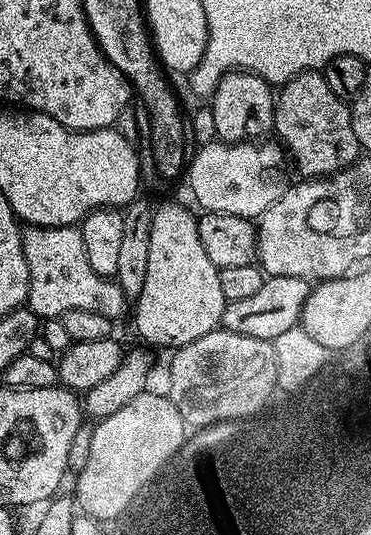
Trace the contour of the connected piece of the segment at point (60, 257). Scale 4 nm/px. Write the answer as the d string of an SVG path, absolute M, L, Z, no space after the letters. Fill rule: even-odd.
M78 226L65 228L22 228L24 262L28 262L26 304L39 318L60 318L68 310L92 310L111 322L126 312L126 296L117 279L98 276L84 254L84 238Z

